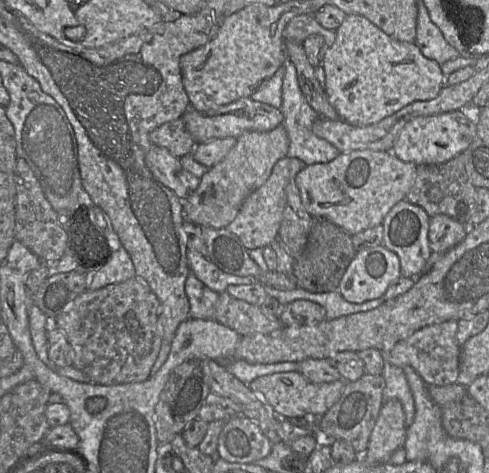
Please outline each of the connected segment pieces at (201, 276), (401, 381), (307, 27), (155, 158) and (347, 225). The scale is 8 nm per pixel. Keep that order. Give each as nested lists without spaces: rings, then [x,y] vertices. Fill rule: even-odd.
[[[195,250],[187,251],[190,271],[204,285],[214,292],[222,293],[229,285],[249,285],[255,282],[251,277],[240,277],[225,273],[214,265],[207,257]]]
[[[384,361],[382,376],[385,380],[382,403],[384,404],[391,399],[400,401],[405,414],[406,428],[408,428],[415,416],[415,405],[404,371],[402,368]]]
[[[300,14],[292,18],[283,31],[284,40],[292,40],[298,43],[312,34],[319,34],[324,38],[324,45],[319,52],[321,62],[336,39],[336,30],[329,30],[321,26],[316,20],[314,14]]]
[[[152,146],[145,155],[145,164],[151,174],[168,187],[180,199],[185,200],[191,193],[181,182],[182,165],[180,158],[166,148]]]
[[[353,150],[340,153],[328,163],[305,166],[295,182],[302,204],[313,218],[325,218],[354,235],[380,225],[390,209],[406,199],[416,170],[416,164],[399,159],[391,151]]]

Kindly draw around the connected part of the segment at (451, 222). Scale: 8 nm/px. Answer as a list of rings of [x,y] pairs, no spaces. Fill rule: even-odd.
[[[444,214],[430,217],[428,240],[431,253],[444,253],[459,244],[465,238],[468,228],[467,224]]]

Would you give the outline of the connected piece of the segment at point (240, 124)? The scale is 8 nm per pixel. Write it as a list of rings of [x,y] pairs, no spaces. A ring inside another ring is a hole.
[[[250,97],[238,99],[230,104],[207,112],[199,112],[190,106],[180,118],[183,120],[185,129],[197,144],[219,138],[238,138],[247,131],[270,131],[281,125],[284,120],[280,109],[254,101]]]

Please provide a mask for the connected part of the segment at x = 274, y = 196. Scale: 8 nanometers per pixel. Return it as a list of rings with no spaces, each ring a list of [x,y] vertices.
[[[283,157],[273,166],[268,180],[243,202],[235,219],[226,227],[235,234],[247,250],[270,246],[278,238],[286,205],[286,187],[289,182],[290,158]]]

